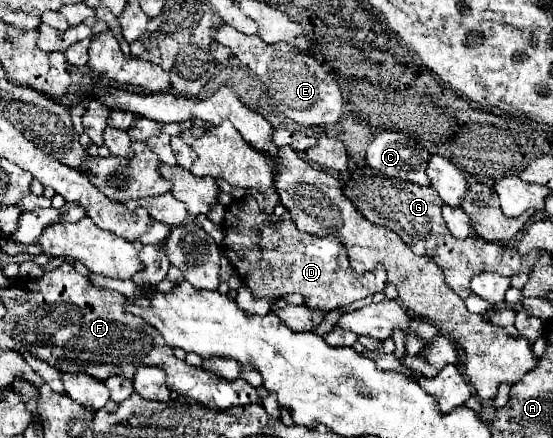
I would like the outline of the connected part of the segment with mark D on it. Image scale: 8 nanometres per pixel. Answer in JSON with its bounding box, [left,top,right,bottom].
[220,194,386,312]

